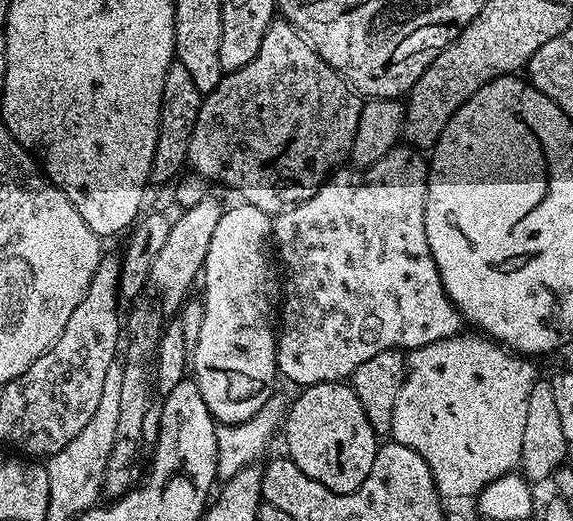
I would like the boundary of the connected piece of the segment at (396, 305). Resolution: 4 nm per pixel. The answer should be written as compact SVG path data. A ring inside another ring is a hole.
M395 147L367 169L359 171L354 167L349 168L339 168L331 172L312 196L298 205L282 210L272 221L272 245L273 248L274 245L278 248L278 257L282 260L283 271L286 272L286 281L284 277L284 288L280 293L280 324L276 329L278 371L283 378L286 376L288 380L295 381L298 387L315 385L321 381L346 381L356 371L356 367L360 367L360 363L372 359L372 355L380 355L380 351L419 349L428 343L457 337L463 332L464 318L444 291L444 283L432 259L432 251L428 247L428 235L424 231L426 180L430 174L427 158L413 147Z

